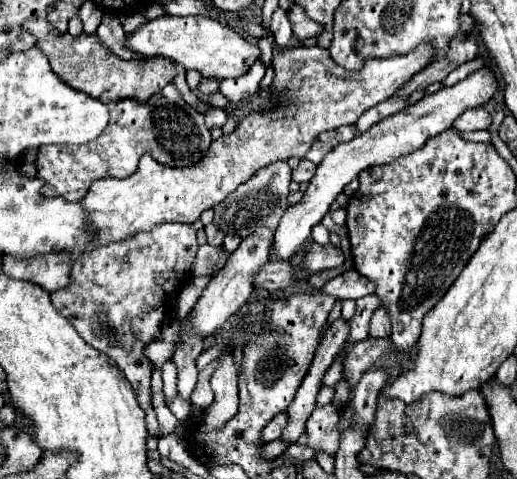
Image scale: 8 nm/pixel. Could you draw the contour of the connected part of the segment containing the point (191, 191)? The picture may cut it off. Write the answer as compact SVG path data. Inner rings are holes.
M420 45L408 55L390 57L390 59L370 59L362 71L348 73L340 65L336 65L328 51L322 47L294 47L276 51L272 64L276 75L273 79L273 91L279 95L278 105L270 113L250 113L242 119L242 123L236 127L236 131L228 137L220 137L212 141L208 153L192 167L164 167L158 161L154 161L150 155L144 155L140 159L138 171L132 177L126 179L98 179L88 189L86 197L82 199L82 207L86 213L86 221L92 227L92 241L86 245L82 253L94 251L98 247L126 241L128 237L134 237L136 233L144 233L148 229L154 229L162 223L194 223L200 219L200 213L206 209L212 209L220 201L224 201L240 183L248 181L258 169L264 165L272 165L276 161L286 161L290 157L304 159L316 137L324 131L338 129L342 125L352 125L358 121L358 117L368 111L370 107L382 103L384 99L392 97L398 87L402 87L412 75L422 71L430 65L432 49L428 45Z

